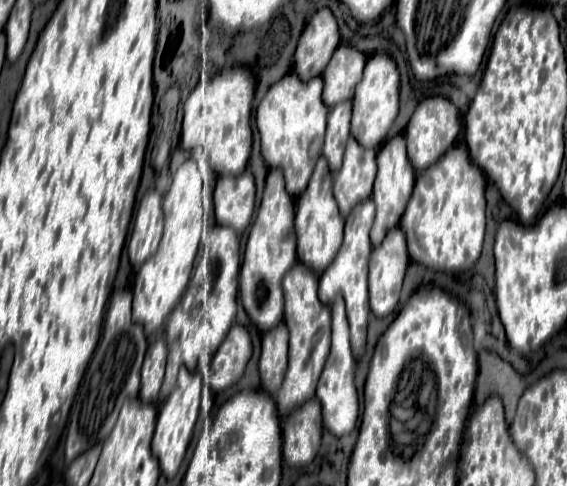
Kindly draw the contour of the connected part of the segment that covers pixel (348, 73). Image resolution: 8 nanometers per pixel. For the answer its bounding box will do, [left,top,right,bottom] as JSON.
[323,41,365,107]

